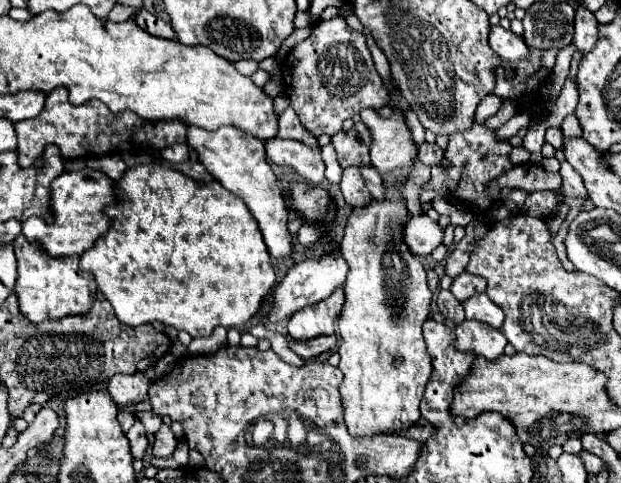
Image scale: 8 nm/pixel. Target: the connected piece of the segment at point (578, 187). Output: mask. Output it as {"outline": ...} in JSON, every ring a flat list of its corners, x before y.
{"outline":[[561,162,561,188,557,190,559,196,563,198,577,198,577,196,583,196,587,198,587,188,583,184,583,178,573,170,573,166,569,166,567,162]]}

